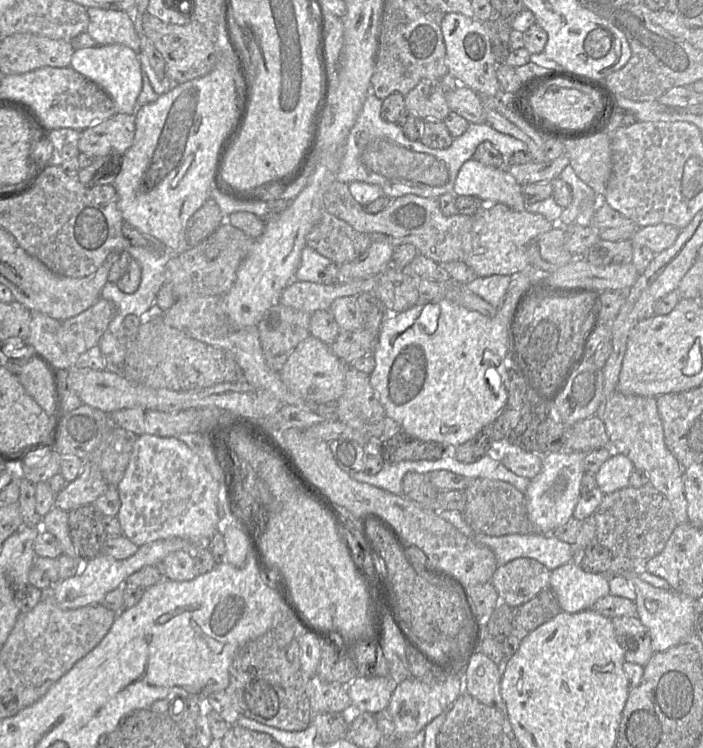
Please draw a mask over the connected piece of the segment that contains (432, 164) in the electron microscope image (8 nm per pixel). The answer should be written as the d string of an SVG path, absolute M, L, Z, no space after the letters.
M370 92L365 99L353 127L351 128L345 145L345 153L336 174L336 181L349 184L354 181L375 184L382 188L384 196L396 199L406 194L414 194L423 198L438 199L445 193L453 192L457 174L461 166L472 156L476 148L483 142L490 142L505 158L519 151L528 151L527 145L507 134L503 134L492 128L487 123L469 123L467 130L459 137L453 138L452 144L446 149L433 149L425 146L421 141L411 141L406 138L397 123L386 122L381 117L381 99Z

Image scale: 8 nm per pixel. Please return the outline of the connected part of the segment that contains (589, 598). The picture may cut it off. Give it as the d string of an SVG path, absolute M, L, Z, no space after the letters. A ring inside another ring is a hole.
M577 557L574 561L564 564L550 573L549 587L555 592L561 611L567 613L577 613L585 609L589 609L598 599L609 595L609 581L605 574L587 572L581 568L577 562Z

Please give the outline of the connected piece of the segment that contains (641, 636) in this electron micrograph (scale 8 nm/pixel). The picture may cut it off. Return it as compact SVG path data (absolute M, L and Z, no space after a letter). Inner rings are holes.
M637 616L614 617L611 621L625 660L644 667L654 654L648 629Z

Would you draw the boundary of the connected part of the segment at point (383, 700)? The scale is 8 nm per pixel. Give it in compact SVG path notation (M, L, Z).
M358 675L346 685L353 704L353 712L376 714L387 708L397 682L390 676Z

